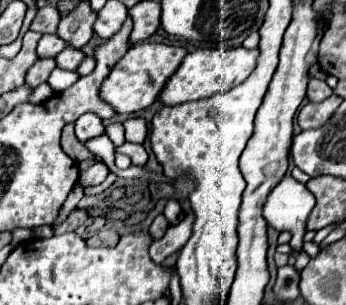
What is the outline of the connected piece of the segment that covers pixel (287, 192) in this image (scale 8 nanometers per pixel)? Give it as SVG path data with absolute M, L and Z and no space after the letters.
M285 175L269 193L263 215L271 227L277 231L289 231L293 235L291 249L303 249L303 223L315 205L315 197L307 191L307 187L295 181L291 175Z

